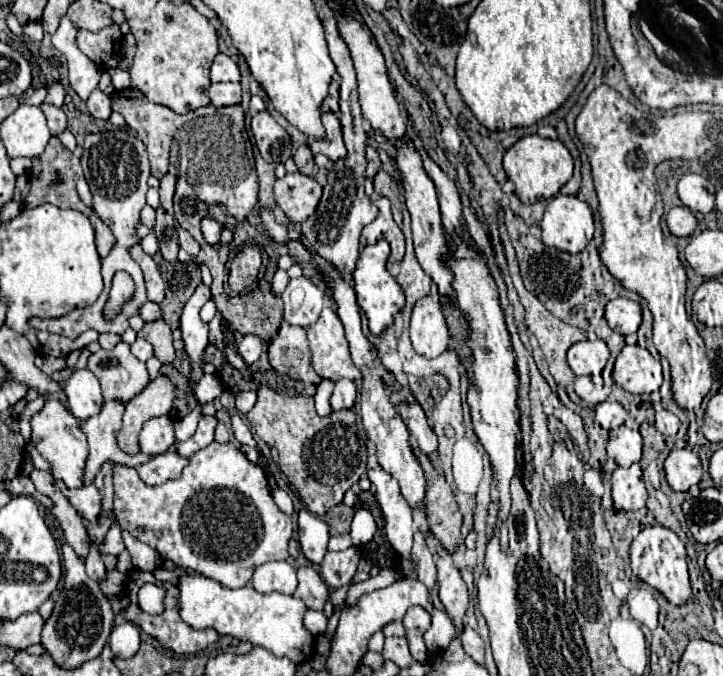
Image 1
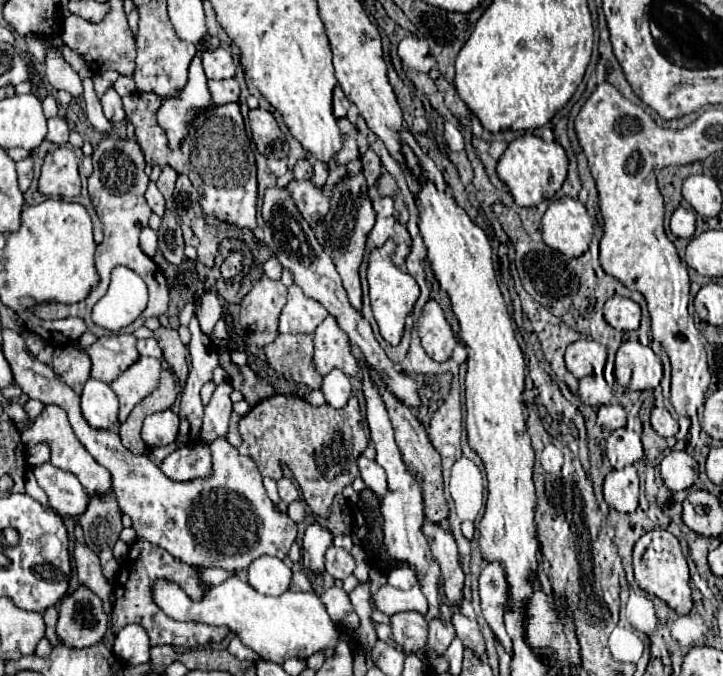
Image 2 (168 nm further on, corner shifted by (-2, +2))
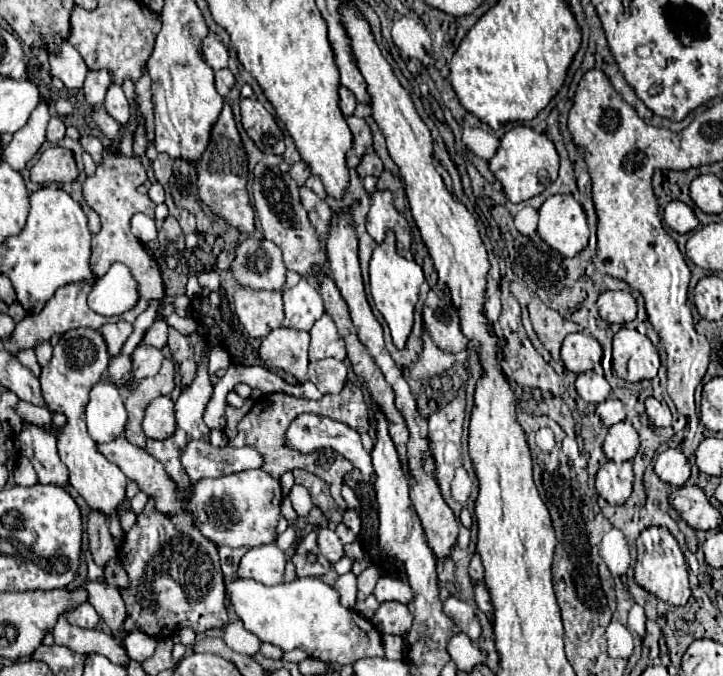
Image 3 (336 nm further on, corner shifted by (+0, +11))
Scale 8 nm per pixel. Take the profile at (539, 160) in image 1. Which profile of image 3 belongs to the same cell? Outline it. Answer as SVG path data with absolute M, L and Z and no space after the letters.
M515 126L501 138L499 150L489 160L489 170L503 184L503 192L511 202L525 202L555 182L559 172L559 154L547 134L539 134L529 126Z

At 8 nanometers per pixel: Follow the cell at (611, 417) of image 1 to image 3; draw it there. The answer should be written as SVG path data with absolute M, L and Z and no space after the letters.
M607 398L605 402L597 404L597 414L599 414L601 422L609 428L609 426L625 420L625 404L617 398Z

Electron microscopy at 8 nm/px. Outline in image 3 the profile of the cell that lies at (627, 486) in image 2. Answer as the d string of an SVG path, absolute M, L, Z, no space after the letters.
M609 460L599 468L595 480L597 494L603 496L609 504L623 504L631 496L631 484L633 484L631 462L615 464Z

